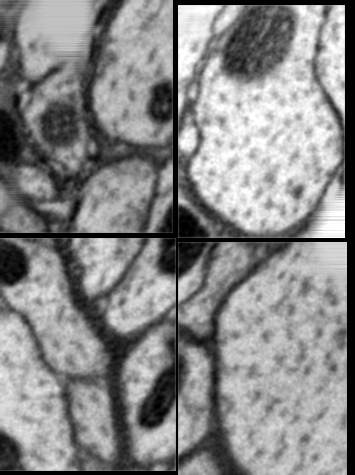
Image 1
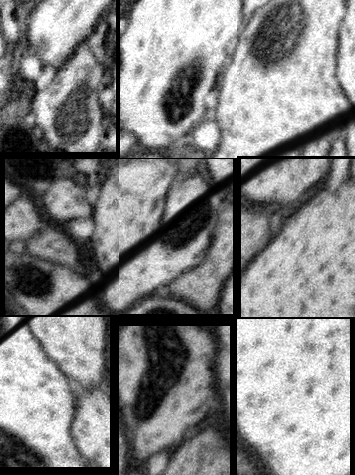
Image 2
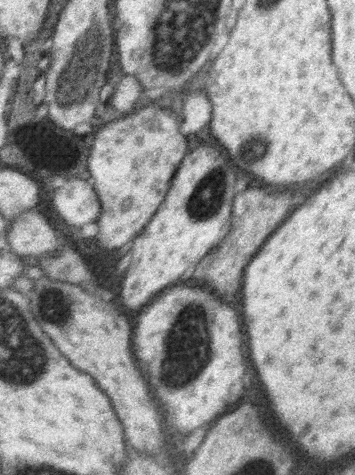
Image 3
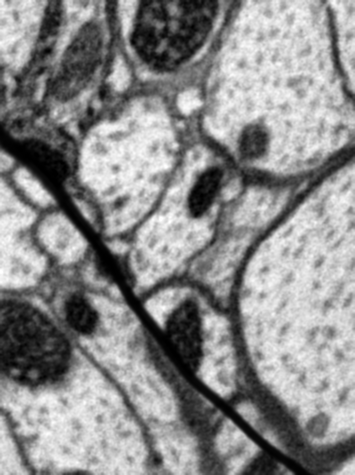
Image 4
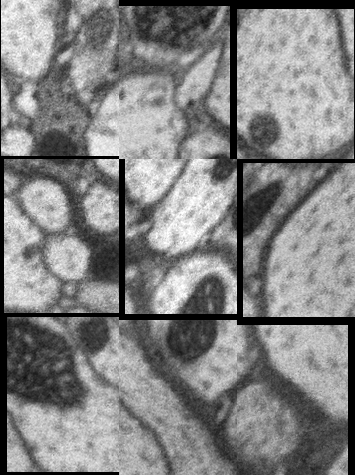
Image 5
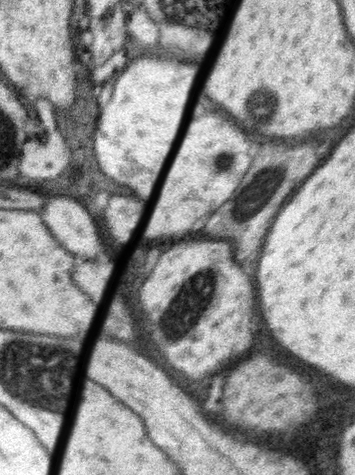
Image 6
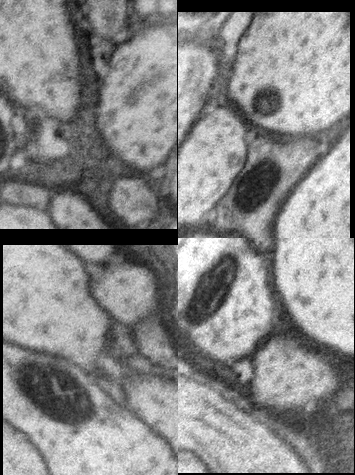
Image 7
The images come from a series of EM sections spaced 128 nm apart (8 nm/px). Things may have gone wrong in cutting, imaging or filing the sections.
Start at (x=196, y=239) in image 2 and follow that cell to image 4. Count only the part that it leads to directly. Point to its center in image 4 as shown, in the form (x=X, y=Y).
(x=186, y=220)

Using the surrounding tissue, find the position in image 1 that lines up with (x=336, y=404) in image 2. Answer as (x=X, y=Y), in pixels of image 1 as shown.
(x=336, y=410)

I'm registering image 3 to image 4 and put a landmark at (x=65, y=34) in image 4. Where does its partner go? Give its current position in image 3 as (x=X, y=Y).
(x=72, y=26)

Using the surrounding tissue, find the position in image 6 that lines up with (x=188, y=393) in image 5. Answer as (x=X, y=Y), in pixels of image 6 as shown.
(x=170, y=385)

